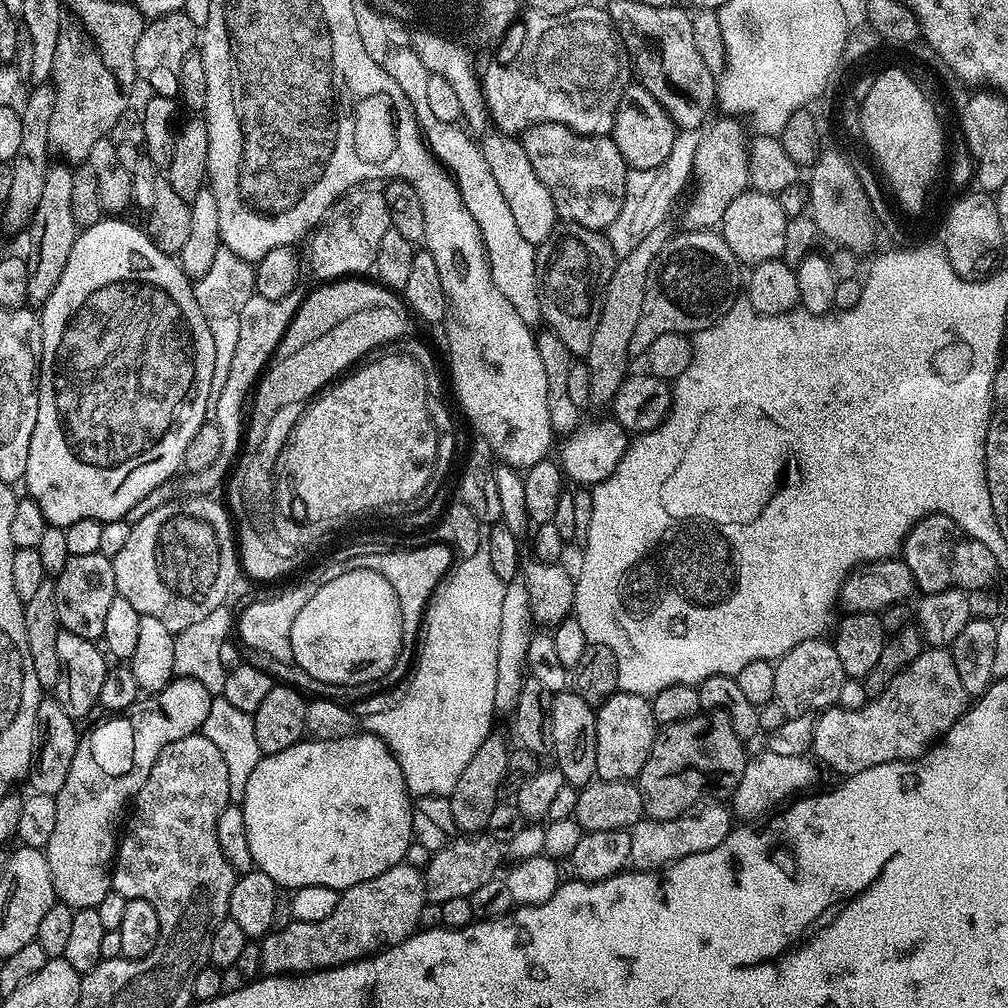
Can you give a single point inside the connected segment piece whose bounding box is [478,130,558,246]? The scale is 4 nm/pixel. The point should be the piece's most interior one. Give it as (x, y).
(534, 213)

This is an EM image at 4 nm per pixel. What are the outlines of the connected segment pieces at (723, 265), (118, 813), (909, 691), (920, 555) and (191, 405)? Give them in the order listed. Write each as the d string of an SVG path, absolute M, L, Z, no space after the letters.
M687 230L673 235L654 258L646 278L646 299L642 301L642 314L638 326L630 337L629 357L643 357L648 347L662 334L695 334L710 327L737 303L736 291L742 288L742 265L734 250L726 246L719 231Z
M176 676L160 692L155 693L154 698L141 699L127 712L104 718L108 720L102 721L93 732L80 736L74 762L70 762L70 774L66 774L66 782L55 797L58 819L46 849L50 878L53 879L53 888L59 903L68 904L73 910L96 908L102 898L106 898L106 894L112 891L112 870L118 847L118 833L130 805L135 801L138 790L146 786L146 778L150 778L150 770L154 770L154 762L160 751L170 742L178 742L178 738L194 736L201 731L213 697L214 693L206 690L202 682Z
M925 647L918 658L899 672L879 696L869 699L866 706L859 710L833 706L821 711L815 717L811 751L817 761L825 760L844 776L853 776L855 772L886 762L917 760L947 734L969 704L970 698L954 667L951 651Z
M940 512L924 516L915 524L904 540L902 559L906 566L910 566L910 574L914 574L917 589L924 594L951 588L966 593L991 589L998 573L994 554L990 554L982 542L966 535L958 524Z
M103 218L96 225L85 228L77 235L74 246L70 250L70 258L66 258L66 270L62 270L62 278L58 278L58 286L54 286L54 294L50 294L50 298L39 309L40 329L42 330L42 346L44 349L38 357L38 422L34 422L34 434L30 434L30 458L26 458L26 474L22 481L23 487L28 487L27 495L34 502L38 502L38 506L42 510L42 514L54 528L69 528L74 522L78 522L82 518L90 518L101 522L109 520L123 520L129 514L135 504L140 504L155 488L160 488L172 475L177 471L181 471L184 463L184 455L186 454L186 446L190 442L190 438L194 438L194 434L198 434L198 430L206 423L207 414L210 412L208 399L210 398L210 382L214 378L214 337L210 334L210 326L206 326L206 318L202 318L202 306L198 306L198 298L193 281L189 280L186 273L180 269L179 263L173 257L167 256L162 250L158 250L158 246L154 246L154 242L148 236L147 231L143 227L135 228L132 224L127 224L124 218Z

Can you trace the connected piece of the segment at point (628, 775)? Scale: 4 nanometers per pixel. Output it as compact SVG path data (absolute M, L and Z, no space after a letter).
M617 691L595 709L597 726L596 776L606 782L635 781L658 735L658 725L652 713L652 701L647 696Z

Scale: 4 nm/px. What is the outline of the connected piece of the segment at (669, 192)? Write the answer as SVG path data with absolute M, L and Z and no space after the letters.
M685 128L677 131L670 153L664 162L651 167L650 170L638 168L629 171L622 209L611 226L606 229L608 241L618 258L630 254L655 226L665 223L672 202L682 188L687 187L691 179L694 153L698 150L702 132L701 128Z

